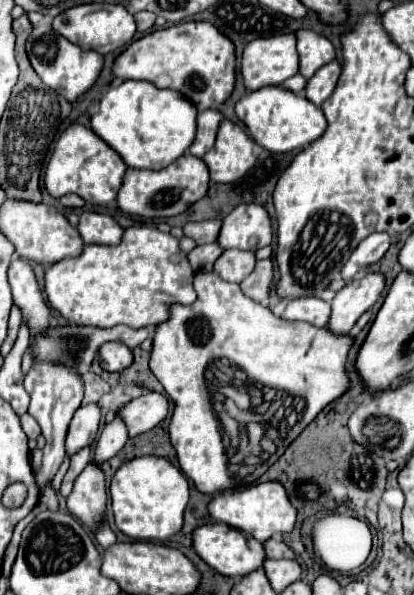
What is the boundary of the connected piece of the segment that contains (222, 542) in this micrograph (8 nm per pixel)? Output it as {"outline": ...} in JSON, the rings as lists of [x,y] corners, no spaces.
{"outline":[[[210,523],[210,525],[198,527],[194,531],[194,549],[212,569],[216,569],[226,577],[246,577],[252,571],[260,569],[266,561],[266,551],[262,543],[258,543],[250,535],[234,527],[228,527],[226,523]]]}

